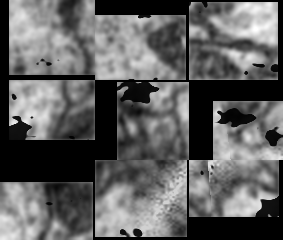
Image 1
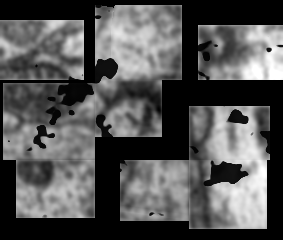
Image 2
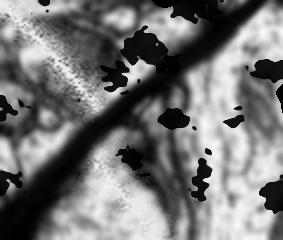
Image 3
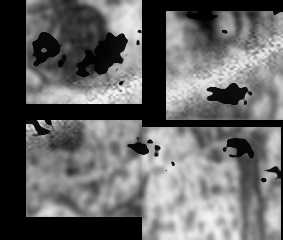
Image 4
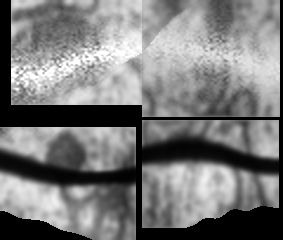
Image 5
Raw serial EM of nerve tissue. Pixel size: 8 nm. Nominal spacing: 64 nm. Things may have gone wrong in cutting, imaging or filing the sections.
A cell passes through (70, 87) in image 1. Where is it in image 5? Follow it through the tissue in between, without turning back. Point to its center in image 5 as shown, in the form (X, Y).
(241, 111)

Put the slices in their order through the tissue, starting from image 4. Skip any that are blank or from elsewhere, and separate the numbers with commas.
4, 2, 3, 5, 1

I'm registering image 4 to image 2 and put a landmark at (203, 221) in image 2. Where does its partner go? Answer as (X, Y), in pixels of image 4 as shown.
(259, 235)

